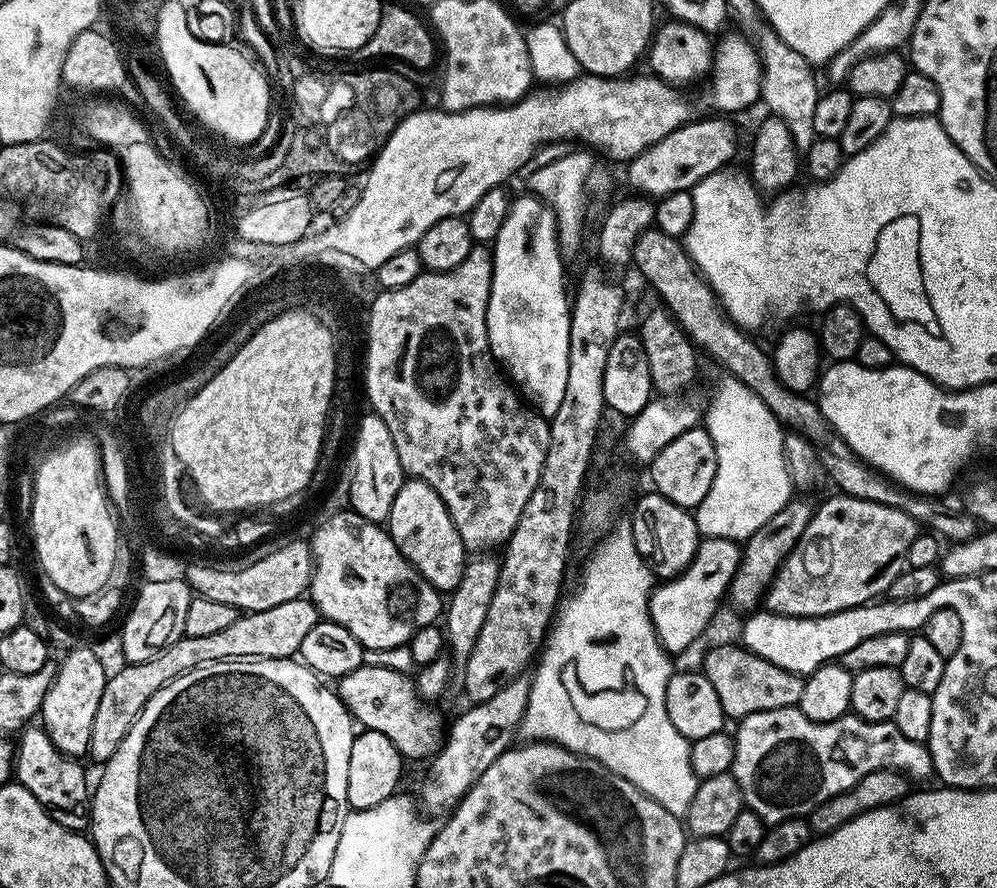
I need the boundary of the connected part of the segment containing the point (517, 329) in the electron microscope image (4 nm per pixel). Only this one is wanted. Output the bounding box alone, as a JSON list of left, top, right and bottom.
[486,194,572,418]

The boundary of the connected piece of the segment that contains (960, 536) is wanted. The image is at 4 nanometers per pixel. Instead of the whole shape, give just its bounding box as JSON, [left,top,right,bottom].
[632,226,978,542]

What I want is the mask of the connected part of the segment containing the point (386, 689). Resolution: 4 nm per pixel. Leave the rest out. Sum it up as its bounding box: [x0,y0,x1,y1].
[338,663,446,762]

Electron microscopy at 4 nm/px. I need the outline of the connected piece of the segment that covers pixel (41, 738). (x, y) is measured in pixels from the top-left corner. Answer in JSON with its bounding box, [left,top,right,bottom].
[14,726,90,833]

